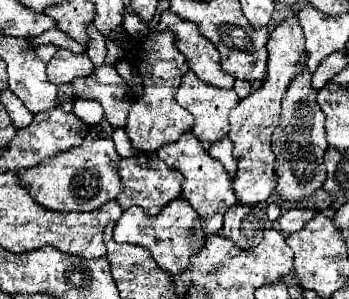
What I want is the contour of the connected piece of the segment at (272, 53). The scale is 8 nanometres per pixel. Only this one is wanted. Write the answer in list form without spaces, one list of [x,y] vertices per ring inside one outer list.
[[[287,17],[283,23],[279,23],[269,37],[267,43],[269,49],[269,65],[267,65],[267,79],[263,85],[253,91],[249,97],[241,99],[239,105],[229,113],[231,129],[229,139],[233,141],[233,157],[237,159],[237,175],[235,175],[235,195],[237,201],[243,205],[261,203],[265,201],[273,191],[277,183],[277,175],[273,171],[273,151],[271,151],[271,135],[275,127],[279,125],[281,115],[281,99],[291,83],[291,79],[301,73],[301,67],[297,65],[299,57],[303,57],[303,31],[297,25],[297,17]]]

